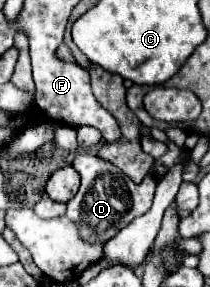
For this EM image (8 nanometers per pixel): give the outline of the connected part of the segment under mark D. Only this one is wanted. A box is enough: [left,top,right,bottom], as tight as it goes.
[67,149,155,243]

